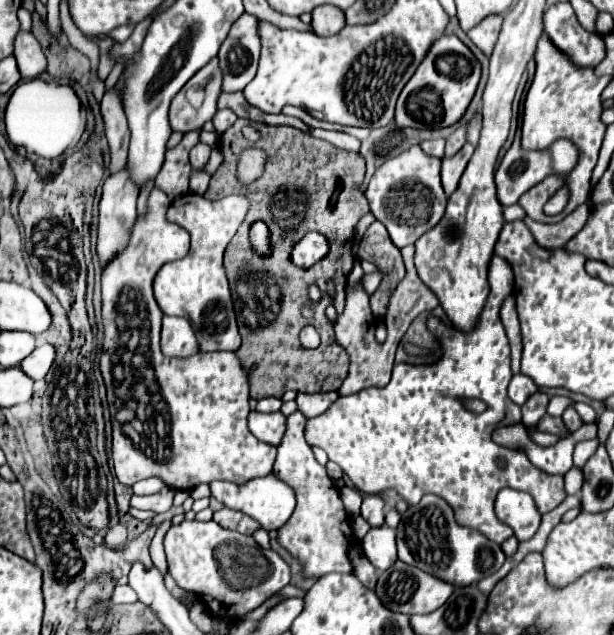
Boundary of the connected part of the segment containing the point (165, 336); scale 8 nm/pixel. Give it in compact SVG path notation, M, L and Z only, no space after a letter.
M178 316L162 318L162 352L174 358L186 358L198 352L194 330L186 318Z

